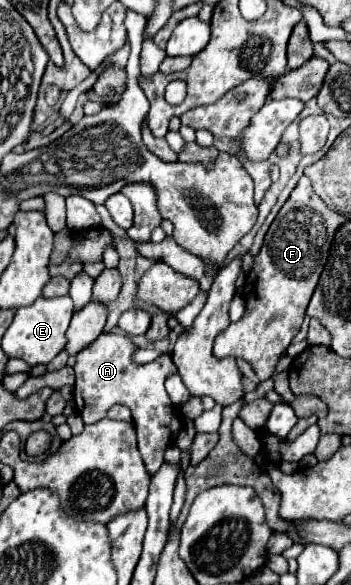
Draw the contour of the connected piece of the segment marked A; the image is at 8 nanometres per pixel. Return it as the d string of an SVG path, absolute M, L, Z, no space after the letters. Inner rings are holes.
M101 333L89 347L77 353L77 363L75 363L77 381L75 381L73 397L77 403L75 405L77 413L81 415L85 425L101 421L107 415L107 411L117 403L127 405L133 413L133 421L139 431L139 451L143 455L145 467L149 475L155 475L163 465L165 449L177 441L183 429L181 411L177 411L177 407L171 403L163 387L165 377L171 371L175 371L175 365L167 353L155 359L153 363L145 363L145 365L135 363L131 355L133 355L133 345L130 338Z

